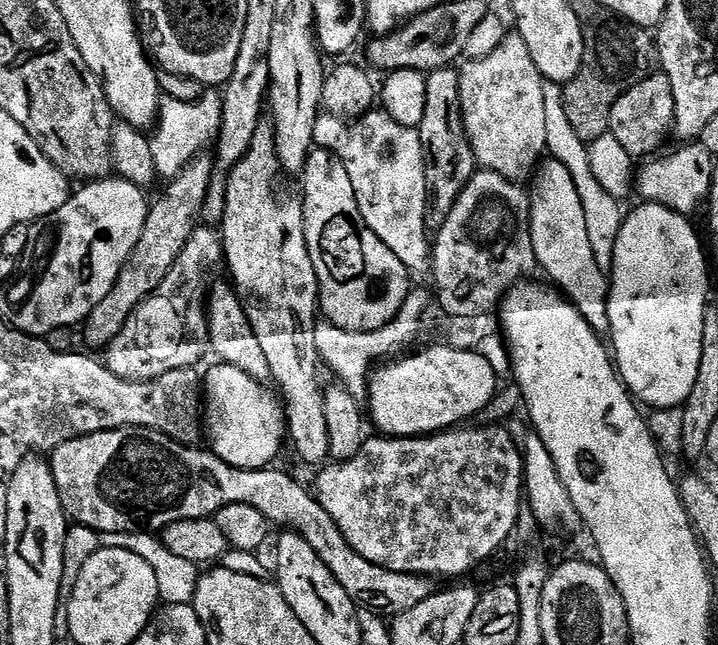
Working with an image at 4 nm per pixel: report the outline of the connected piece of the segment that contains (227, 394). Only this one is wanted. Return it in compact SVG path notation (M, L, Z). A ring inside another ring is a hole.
M214 363L202 376L206 397L206 436L212 439L211 451L219 460L235 468L266 468L286 444L285 406L269 385L259 384L250 374L234 365Z

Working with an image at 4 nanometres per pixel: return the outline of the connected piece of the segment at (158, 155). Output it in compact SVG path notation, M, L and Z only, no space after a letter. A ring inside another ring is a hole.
M208 86L205 87L203 96L196 102L188 103L188 102L182 102L180 100L172 99L171 97L163 95L160 100L160 110L157 115L157 123L155 125L153 134L150 140L150 146L153 154L153 158L155 160L155 168L157 175L165 180L171 180L173 177L177 175L189 163L191 159L193 159L196 155L199 155L205 148L203 148L208 142L209 144L219 135L220 131L220 126L221 126L221 118L224 115L224 100L223 100L223 95L221 94L221 91L214 86Z

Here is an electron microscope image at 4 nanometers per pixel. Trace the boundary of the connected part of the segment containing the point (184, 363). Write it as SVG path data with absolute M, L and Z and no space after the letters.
M151 295L132 311L126 326L108 344L102 360L118 378L142 382L170 370L199 365L208 343L208 320L200 320L200 316L156 316L156 299Z

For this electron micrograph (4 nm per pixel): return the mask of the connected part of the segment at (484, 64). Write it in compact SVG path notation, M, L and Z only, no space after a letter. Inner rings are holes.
M508 34L497 49L480 59L469 59L464 69L459 69L460 113L464 115L464 132L472 147L477 165L483 171L493 172L513 182L524 182L535 173L545 155L546 142L546 98L545 79L540 75L526 42L518 34Z

